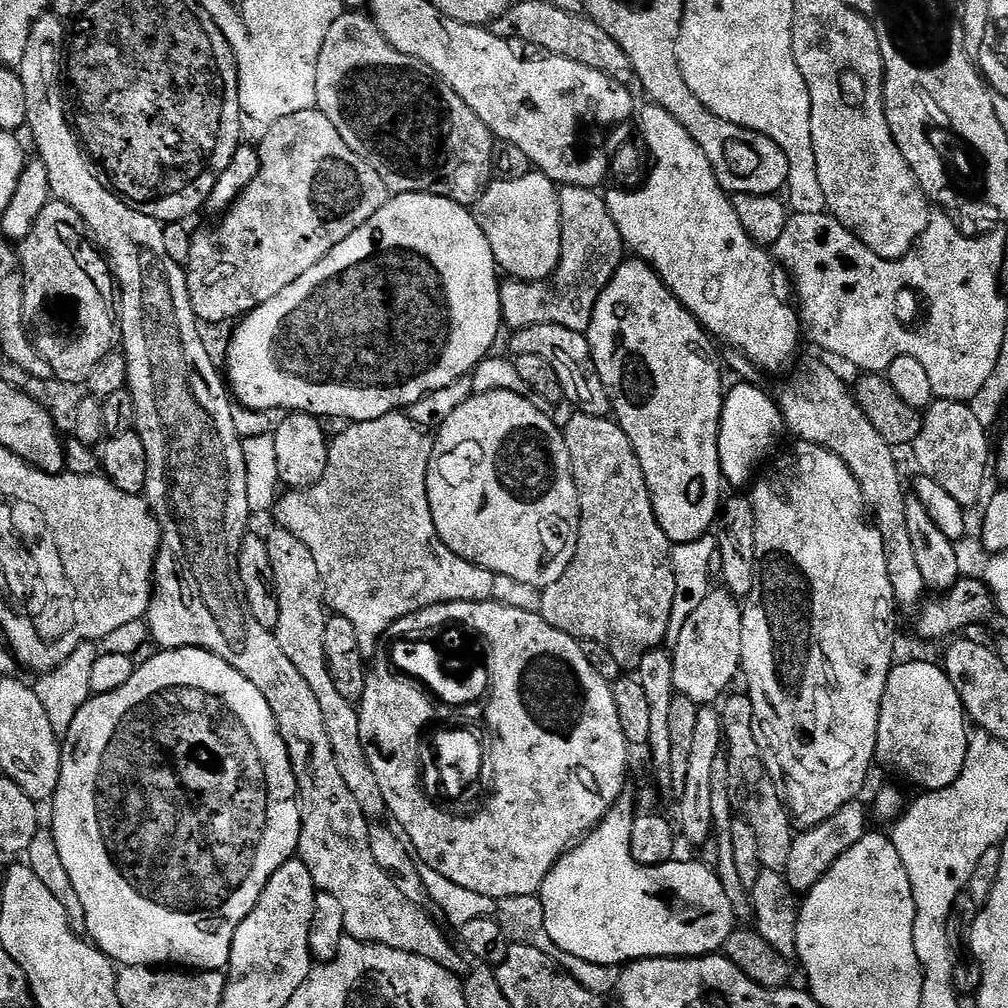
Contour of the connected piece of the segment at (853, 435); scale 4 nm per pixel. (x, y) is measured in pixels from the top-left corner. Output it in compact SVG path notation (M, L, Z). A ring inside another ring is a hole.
M808 360L800 368L800 373L781 390L780 396L778 395L778 403L780 406L780 412L784 416L784 422L789 433L793 432L794 435L800 436L799 438L805 444L817 444L823 448L829 448L838 458L842 458L842 462L847 466L850 471L854 474L858 486L860 487L860 494L864 498L865 505L876 515L876 520L874 519L874 526L882 534L882 542L884 543L884 549L886 550L886 574L890 578L890 586L894 586L894 598L896 599L897 605L901 609L913 608L913 610L919 609L921 605L925 603L926 600L926 589L924 586L924 579L922 574L918 570L918 562L914 558L914 545L910 542L910 530L906 527L906 491L904 492L904 484L900 481L900 468L896 465L896 456L894 453L893 445L886 442L886 438L882 438L882 434L878 434L878 430L874 430L874 422L870 422L870 418L866 418L866 414L862 410L862 406L858 406L856 401L856 393L847 384L834 369L828 364L823 364L820 360Z

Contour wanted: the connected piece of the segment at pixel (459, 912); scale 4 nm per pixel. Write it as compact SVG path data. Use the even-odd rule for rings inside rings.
M423 867L423 884L427 888L429 899L435 902L446 912L449 920L454 926L465 924L473 921L478 917L495 917L497 915L496 908L500 908L498 919L502 930L508 936L512 944L525 944L531 948L537 948L551 956L559 967L563 968L568 975L573 976L583 988L596 993L597 997L604 998L607 992L615 993L620 983L621 969L610 964L595 964L594 962L586 962L582 958L574 958L574 954L564 952L556 946L556 943L550 938L550 934L544 925L544 907L540 901L539 895L534 896L511 896L505 900L499 901L490 899L489 896L474 894L473 891L466 890L454 882L450 882L448 878L444 878L442 874L438 874L432 867Z

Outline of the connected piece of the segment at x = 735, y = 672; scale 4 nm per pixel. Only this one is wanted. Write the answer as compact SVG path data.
M716 586L706 594L706 598L699 603L698 610L687 619L676 648L671 649L674 686L679 695L690 698L695 704L708 706L716 702L712 700L719 701L732 688L732 679L739 677L742 672L743 617L741 601L727 588Z

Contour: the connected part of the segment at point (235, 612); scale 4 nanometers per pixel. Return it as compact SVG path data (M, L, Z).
M51 14L39 16L30 30L30 38L26 38L26 52L22 54L22 62L18 65L18 75L22 82L22 90L26 96L26 114L28 115L26 128L27 131L32 131L32 140L36 143L35 155L46 166L46 174L50 176L50 190L52 191L52 195L55 199L60 200L66 206L70 206L80 215L84 223L84 228L90 233L91 239L94 241L97 249L106 257L108 267L111 268L115 283L118 285L118 336L122 341L122 351L128 363L128 383L126 387L129 394L134 398L134 414L136 415L136 426L134 430L142 438L142 446L146 446L146 486L144 487L142 495L147 500L148 507L155 514L157 522L160 523L160 549L156 555L154 591L146 617L151 639L153 641L156 639L160 643L159 647L164 650L174 648L201 648L207 652L213 652L215 656L222 658L222 662L234 666L234 670L238 670L238 674L242 674L242 678L250 678L250 682L254 682L254 686L258 686L258 690L262 690L262 698L266 698L266 702L270 702L270 710L276 716L276 725L288 747L288 757L292 763L294 778L296 779L296 791L300 802L300 847L298 849L298 859L304 863L306 870L310 870L310 878L316 883L319 891L325 892L326 894L334 894L334 898L338 898L338 902L342 902L345 933L351 939L361 940L363 944L381 944L387 948L394 949L396 952L409 952L412 956L418 956L422 960L429 960L438 966L442 966L447 972L453 974L463 973L465 971L465 957L462 955L461 949L455 943L452 945L444 937L443 930L424 913L425 909L421 905L411 904L398 890L398 886L394 886L394 882L382 870L382 866L378 866L378 862L374 862L374 854L370 854L370 834L368 833L370 820L369 817L362 814L358 802L354 802L354 794L350 794L350 790L346 786L346 781L343 780L342 773L338 770L338 762L334 762L334 750L330 750L330 738L326 738L326 722L322 722L322 706L318 706L318 698L314 698L314 690L310 690L310 685L306 682L306 678L302 678L302 674L298 674L294 662L290 662L290 658L286 658L286 654L282 654L282 646L278 646L275 631L269 630L266 626L262 626L262 622L258 622L258 618L254 618L254 614L250 614L250 606L246 602L246 594L242 590L242 578L238 570L238 558L240 557L242 542L250 532L248 520L251 521L254 515L249 507L249 501L252 496L246 492L246 463L243 458L242 439L235 432L234 428L234 414L232 413L234 404L230 399L230 392L226 387L226 380L222 375L221 369L220 372L216 369L216 364L212 361L212 356L208 353L208 348L204 345L204 340L200 337L199 330L196 329L198 327L198 321L194 310L190 306L188 278L185 269L178 262L174 262L174 258L170 258L170 254L166 254L164 225L159 220L142 214L139 210L132 207L131 204L121 200L115 191L99 175L96 177L92 173L92 168L94 169L93 161L86 155L85 149L82 147L82 141L70 123L69 113L68 116L64 113L64 104L66 108L65 97L64 100L60 97L60 84L62 88L62 49L65 47L65 44L65 21L61 17Z

